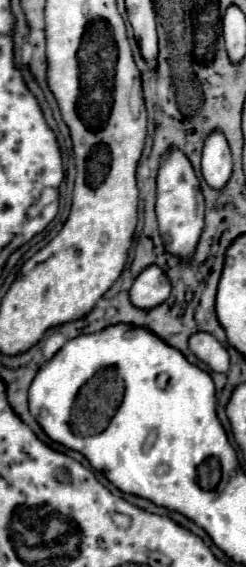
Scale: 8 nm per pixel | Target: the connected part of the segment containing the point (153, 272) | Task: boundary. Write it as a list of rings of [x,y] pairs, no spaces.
[[[159,266],[145,268],[133,282],[129,296],[139,310],[151,310],[169,298],[169,280]]]

